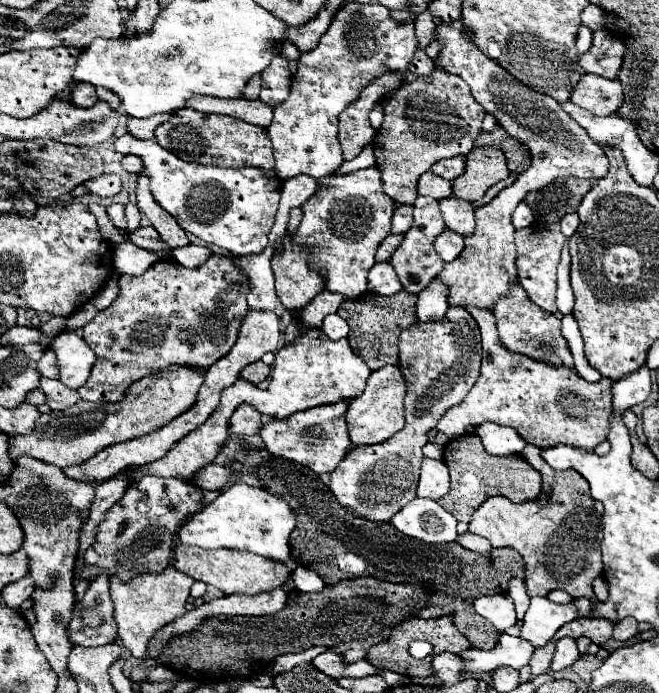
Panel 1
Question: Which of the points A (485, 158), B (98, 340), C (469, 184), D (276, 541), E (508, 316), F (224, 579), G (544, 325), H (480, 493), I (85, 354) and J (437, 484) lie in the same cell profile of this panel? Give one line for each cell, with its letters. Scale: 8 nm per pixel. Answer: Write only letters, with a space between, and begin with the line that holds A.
A C
B
D
E G
F
H
I
J

